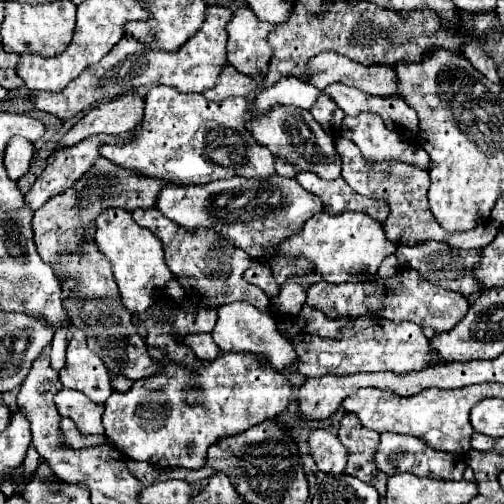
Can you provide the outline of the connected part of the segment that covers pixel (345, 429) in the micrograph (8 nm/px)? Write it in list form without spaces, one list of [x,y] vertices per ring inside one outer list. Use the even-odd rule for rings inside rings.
[[[345,414],[339,428],[339,440],[347,448],[347,466],[345,474],[355,476],[377,488],[381,496],[385,496],[387,476],[375,468],[373,454],[379,446],[379,434],[361,426],[357,416]]]

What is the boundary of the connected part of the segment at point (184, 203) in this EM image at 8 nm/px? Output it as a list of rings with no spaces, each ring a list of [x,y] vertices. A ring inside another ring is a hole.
[[[273,174],[271,180],[257,180],[257,178],[229,178],[229,180],[217,180],[209,184],[199,184],[199,186],[167,186],[161,190],[157,208],[171,218],[173,222],[181,224],[187,230],[197,230],[197,228],[213,228],[221,234],[225,234],[233,244],[237,244],[241,250],[245,250],[251,258],[269,258],[273,248],[277,248],[283,240],[295,236],[303,224],[313,216],[323,212],[323,202],[315,194],[307,192],[297,184],[295,178],[283,178],[279,174]]]

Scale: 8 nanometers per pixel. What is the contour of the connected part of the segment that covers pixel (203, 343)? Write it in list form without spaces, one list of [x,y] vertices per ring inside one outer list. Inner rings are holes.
[[[191,334],[185,338],[185,344],[195,352],[199,360],[213,360],[221,352],[213,342],[211,334]]]

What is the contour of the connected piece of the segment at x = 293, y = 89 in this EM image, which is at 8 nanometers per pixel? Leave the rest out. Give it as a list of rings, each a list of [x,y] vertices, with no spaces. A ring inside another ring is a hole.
[[[285,76],[257,96],[255,108],[261,108],[263,112],[263,108],[271,108],[275,104],[291,104],[291,106],[309,110],[315,104],[317,96],[319,96],[319,90],[313,88],[311,84],[301,82],[295,76]]]

